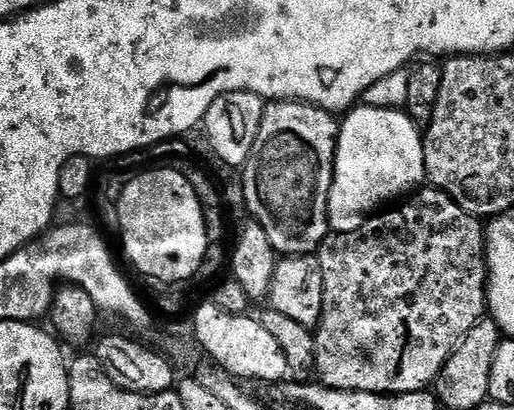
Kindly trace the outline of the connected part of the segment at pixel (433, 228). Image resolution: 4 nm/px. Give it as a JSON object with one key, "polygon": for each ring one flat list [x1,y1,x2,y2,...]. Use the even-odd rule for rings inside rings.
{"polygon":[[422,188,406,201,398,204,403,204,403,206,395,205,393,208,386,208,375,213,367,218,364,225,352,232,344,232,343,234,331,232,327,234,322,245,316,251,320,272,324,278,324,308,318,325,313,331,315,342,314,370,316,371,316,378,318,376,317,381,321,385,328,388,376,392,377,394,415,394,417,390,426,390,438,379,438,374,444,368,444,364,462,345,462,339,466,337,467,332,487,313,486,283,488,271,486,269,486,235,483,223,468,212,464,212,464,208,457,206,442,190]]}

